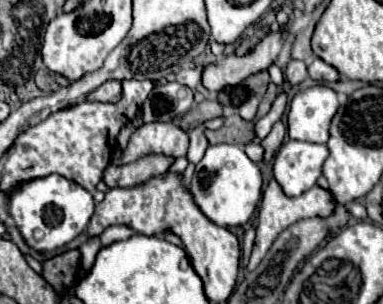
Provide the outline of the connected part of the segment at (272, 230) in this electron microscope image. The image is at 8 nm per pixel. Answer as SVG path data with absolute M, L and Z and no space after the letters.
M272 179L264 191L264 197L262 197L262 207L260 207L260 213L258 213L258 227L256 227L256 243L254 243L254 249L252 249L252 255L250 255L250 261L248 261L248 271L254 271L258 267L258 263L264 259L264 255L268 253L268 249L272 247L274 239L286 229L290 227L292 223L300 221L300 219L306 219L306 217L314 217L318 215L318 211L334 211L334 199L328 191L320 189L318 185L312 187L310 191L302 193L300 197L286 197L280 189L280 185Z

